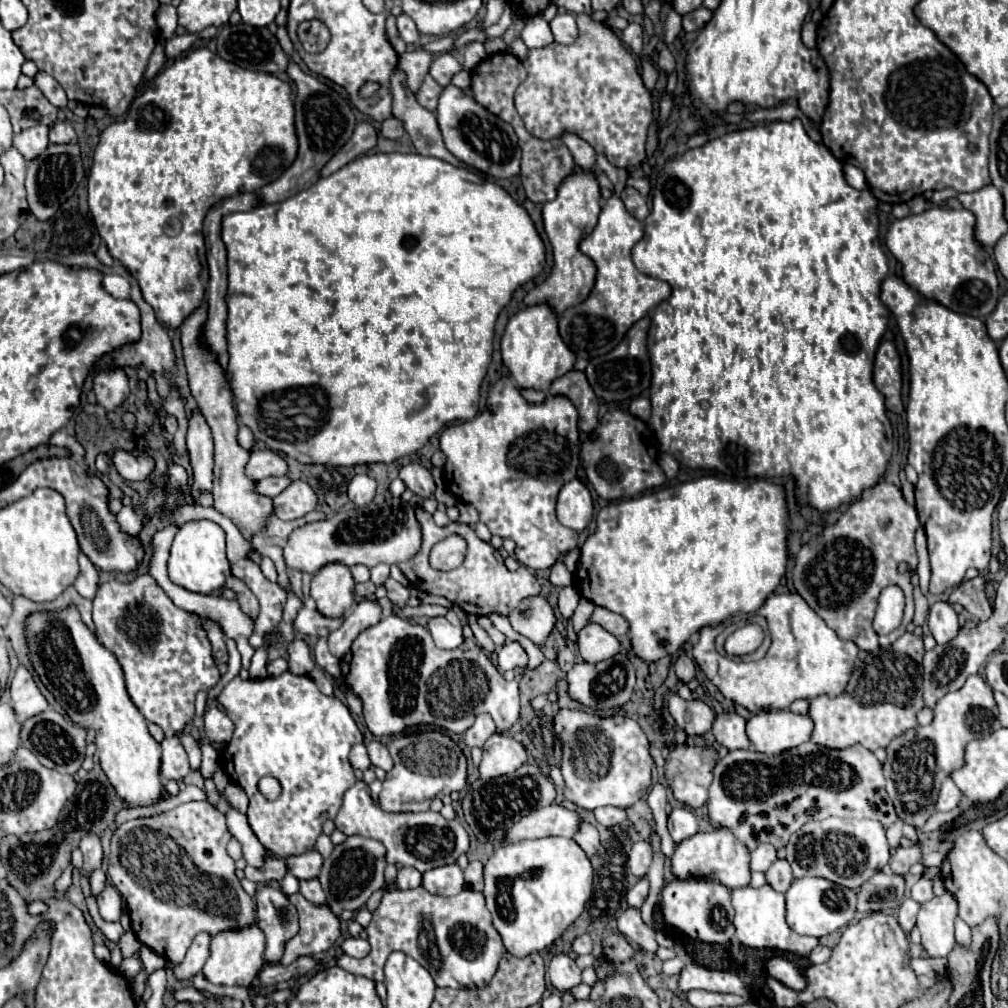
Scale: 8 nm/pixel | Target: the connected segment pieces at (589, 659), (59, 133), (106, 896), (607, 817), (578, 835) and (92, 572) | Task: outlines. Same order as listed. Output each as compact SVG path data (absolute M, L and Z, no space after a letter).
M590 623L578 633L578 649L580 649L580 657L586 663L600 663L618 655L620 643L606 629Z
M56 121L50 129L50 141L52 143L70 143L76 139L76 131L70 121Z
M106 881L106 889L96 897L96 903L100 907L100 915L106 921L118 921L122 915L122 897L118 895L116 887Z
M598 807L594 813L596 821L604 827L614 827L620 825L626 819L626 811L618 809L618 807Z
M582 821L582 823L580 823L580 827L578 827L578 831L574 833L572 839L574 839L582 849L584 849L584 853L586 853L588 857L596 855L598 847L600 847L598 829L596 829L594 825L590 825L588 821Z
M80 553L80 557L78 557L78 563L80 563L80 575L78 575L74 587L76 587L76 591L78 591L82 597L94 599L96 589L98 589L98 579L100 579L98 569L96 569L96 567L90 563L90 559L88 559L86 555L82 555L82 553Z

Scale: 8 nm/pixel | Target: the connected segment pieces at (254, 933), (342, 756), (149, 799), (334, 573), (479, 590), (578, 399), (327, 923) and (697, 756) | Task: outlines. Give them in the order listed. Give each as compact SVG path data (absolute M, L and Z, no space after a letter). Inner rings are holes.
M258 925L248 927L246 931L222 931L212 937L210 941L210 957L202 969L202 975L212 983L212 985L240 985L248 987L254 977L262 971L266 965L264 961L264 935L258 931Z
M290 671L278 677L248 681L234 677L218 695L218 703L228 709L228 717L236 725L232 741L220 753L222 769L230 781L246 791L250 799L248 821L252 831L274 857L288 859L292 855L310 851L322 833L322 823L326 819L336 819L338 807L342 805L342 795L356 783L348 753L352 745L362 743L364 737L356 727L348 707L336 697L322 695L310 677L298 677ZM266 775L272 775L282 783L282 795L276 801L266 801L258 791L258 781Z
M66 607L60 613L30 615L30 619L26 619L26 635L30 661L40 681L54 693L56 701L76 725L96 731L98 759L118 797L132 807L156 805L166 793L160 779L162 749L148 733L146 719L130 699L122 667L118 667L114 653L98 643L82 619L78 619L74 607Z
M340 563L322 567L312 579L310 597L324 617L342 617L356 601L350 569Z
M416 507L416 517L418 517L418 523L426 529L426 545L422 545L420 551L410 561L404 561L398 565L414 587L418 587L426 593L432 593L432 595L442 595L448 601L452 601L454 605L460 605L468 613L480 615L480 617L490 615L490 613L508 615L522 599L540 593L540 585L538 585L538 581L530 569L520 567L514 573L508 571L500 553L490 543L484 543L482 539L478 539L472 527L468 527L464 523L450 523L446 527L438 527L432 521L432 515L422 511L420 507ZM450 535L462 535L468 543L468 549L466 549L464 563L460 567L456 567L454 571L442 573L442 571L436 571L428 565L428 553L430 553L432 545L436 545L438 541L442 541Z
M568 371L560 379L556 379L548 391L548 395L562 395L574 403L580 413L578 427L582 433L590 433L598 425L598 397L594 395L586 375L582 371Z
M300 893L290 895L290 901L298 909L300 931L286 943L286 951L280 959L284 967L294 963L300 955L316 955L330 949L340 937L340 921L328 905L314 907Z
M678 745L668 753L664 775L674 797L690 809L698 809L708 799L712 769L718 753L710 747Z

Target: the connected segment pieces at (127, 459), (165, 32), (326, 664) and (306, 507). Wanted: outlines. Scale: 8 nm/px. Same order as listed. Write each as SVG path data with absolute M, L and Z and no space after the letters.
M116 449L112 463L116 471L126 479L126 481L144 481L152 475L154 471L154 459L148 455L134 457L124 449Z
M160 5L156 11L156 21L158 21L158 29L160 29L160 37L162 39L170 39L178 27L178 15L176 15L176 7L172 5Z
M320 639L314 647L314 657L316 657L316 663L320 669L324 669L326 673L334 675L334 677L340 677L340 663L338 659L328 651L328 645L324 639Z
M294 481L278 497L274 497L274 513L278 519L284 521L304 517L306 513L314 511L316 505L318 505L318 497L306 481Z

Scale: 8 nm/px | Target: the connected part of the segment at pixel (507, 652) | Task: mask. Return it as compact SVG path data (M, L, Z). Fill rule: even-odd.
M506 643L502 649L498 649L498 667L500 669L516 669L516 667L526 667L528 657L524 649L518 643Z

